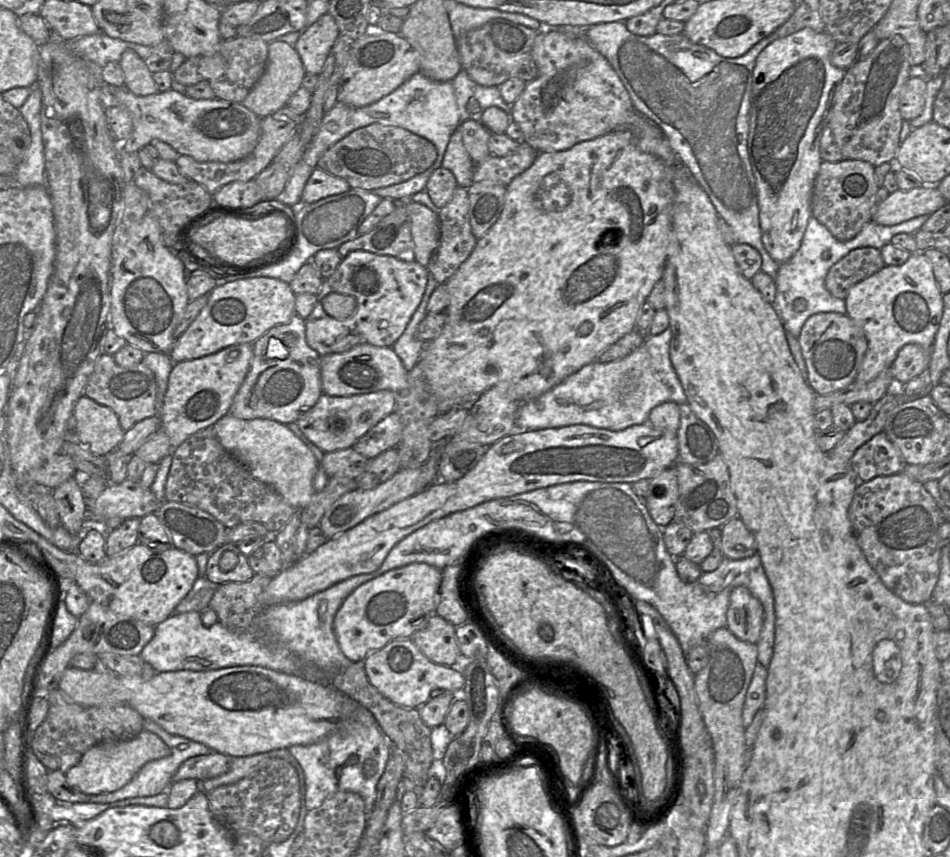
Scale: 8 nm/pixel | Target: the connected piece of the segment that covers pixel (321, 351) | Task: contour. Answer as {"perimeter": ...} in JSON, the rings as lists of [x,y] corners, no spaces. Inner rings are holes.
{"perimeter":[[[355,250],[342,259],[336,271],[324,279],[317,294],[317,302],[313,311],[305,320],[306,341],[320,356],[332,353],[342,353],[352,347],[368,343],[379,347],[392,347],[405,331],[413,314],[421,303],[428,280],[428,270],[418,262],[405,262],[396,257],[378,255],[368,251]],[[330,293],[351,295],[357,302],[354,314],[338,320],[329,316],[323,308],[323,299]]]}

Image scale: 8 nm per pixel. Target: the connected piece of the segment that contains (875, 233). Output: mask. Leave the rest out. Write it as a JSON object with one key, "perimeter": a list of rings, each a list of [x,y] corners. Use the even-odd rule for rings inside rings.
{"perimeter":[[[921,215],[892,226],[883,226],[870,221],[862,227],[861,231],[854,238],[843,242],[837,240],[824,225],[822,225],[816,218],[811,216],[808,221],[798,251],[788,261],[779,264],[779,269],[775,278],[776,296],[774,302],[771,305],[773,306],[775,312],[781,319],[785,332],[788,332],[792,334],[794,337],[798,338],[805,321],[810,316],[817,313],[834,312],[845,315],[845,300],[834,298],[825,288],[825,278],[829,269],[840,259],[846,256],[850,251],[856,248],[872,247],[880,250],[884,245],[890,243],[892,237],[896,234],[914,234],[915,232],[921,229],[922,225],[927,221],[928,217],[929,215]],[[797,298],[806,299],[806,308],[801,312],[794,311],[792,307],[793,301]]]}

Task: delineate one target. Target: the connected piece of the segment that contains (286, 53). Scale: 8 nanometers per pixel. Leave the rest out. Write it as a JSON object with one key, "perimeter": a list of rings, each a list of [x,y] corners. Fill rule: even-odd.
{"perimeter":[[[273,40],[268,45],[268,63],[258,83],[242,104],[260,118],[273,114],[287,105],[290,97],[302,86],[306,72],[297,50],[284,41]]]}

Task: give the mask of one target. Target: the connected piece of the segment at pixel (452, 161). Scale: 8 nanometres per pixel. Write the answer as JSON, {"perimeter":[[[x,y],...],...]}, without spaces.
{"perimeter":[[[459,127],[451,135],[442,161],[442,167],[450,170],[458,186],[468,189],[473,182],[476,163],[471,159],[462,139]]]}

